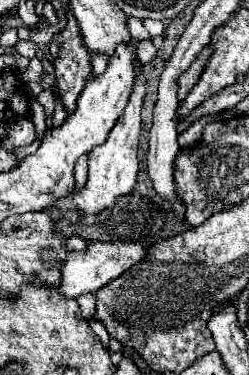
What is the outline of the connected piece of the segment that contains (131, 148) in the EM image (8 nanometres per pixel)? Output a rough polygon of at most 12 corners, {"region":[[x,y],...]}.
{"region":[[134,63],[130,101],[108,139],[88,155],[80,211],[102,211],[138,175],[146,77]]}

